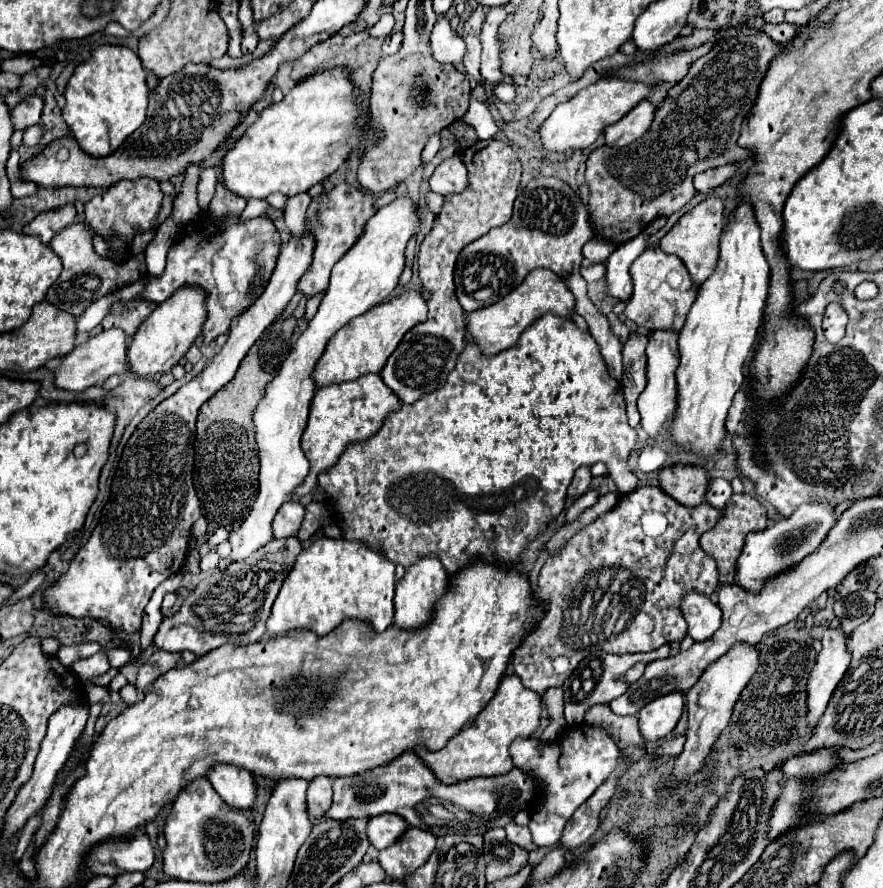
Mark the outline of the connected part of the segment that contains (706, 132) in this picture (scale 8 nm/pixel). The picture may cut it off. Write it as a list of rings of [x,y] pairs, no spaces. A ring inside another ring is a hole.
[[[764,30],[756,36],[734,36],[718,42],[668,90],[646,136],[624,148],[596,148],[588,156],[588,208],[598,236],[614,244],[632,240],[656,216],[670,216],[692,200],[694,174],[752,156],[736,144],[740,124],[756,100],[766,66],[782,48]]]

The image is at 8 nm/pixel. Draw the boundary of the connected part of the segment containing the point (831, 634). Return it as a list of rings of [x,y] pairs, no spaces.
[[[828,628],[824,632],[822,650],[816,656],[816,664],[806,684],[806,706],[808,706],[806,720],[810,728],[818,726],[818,720],[824,714],[834,688],[850,668],[850,654],[846,652],[846,640],[848,636],[842,632],[842,628],[834,630]]]

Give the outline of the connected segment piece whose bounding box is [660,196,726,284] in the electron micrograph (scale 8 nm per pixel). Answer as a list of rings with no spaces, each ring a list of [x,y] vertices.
[[[708,196],[702,200],[698,206],[694,206],[690,212],[686,212],[674,226],[672,230],[660,240],[660,248],[666,254],[678,256],[684,266],[688,268],[692,280],[696,284],[702,284],[708,276],[712,276],[718,260],[718,244],[720,244],[720,234],[724,230],[724,204],[716,196]]]

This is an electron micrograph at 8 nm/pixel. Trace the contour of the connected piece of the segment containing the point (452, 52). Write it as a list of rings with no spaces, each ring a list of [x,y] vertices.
[[[438,16],[436,24],[434,24],[434,30],[430,34],[430,48],[432,48],[434,60],[446,62],[446,64],[458,64],[458,62],[462,62],[466,44],[452,30],[448,18]]]

